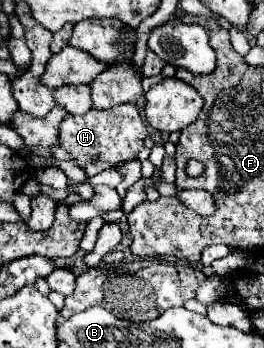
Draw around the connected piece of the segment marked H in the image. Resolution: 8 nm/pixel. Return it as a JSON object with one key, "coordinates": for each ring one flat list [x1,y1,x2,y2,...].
{"coordinates":[[134,103,118,105,106,111,92,109,86,115,66,115,60,123,60,147,64,147,74,161,108,161,112,165,122,165,136,159,138,151,144,147,146,127,140,119,138,107]]}

